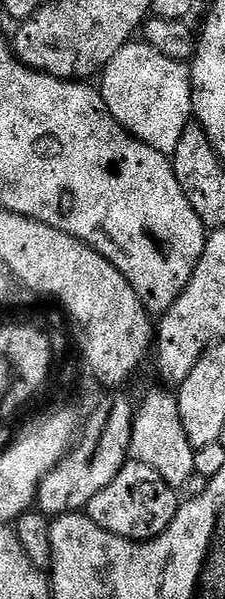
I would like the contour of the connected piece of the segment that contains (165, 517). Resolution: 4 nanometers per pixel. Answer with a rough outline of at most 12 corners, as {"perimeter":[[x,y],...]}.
{"perimeter":[[127,462],[87,509],[103,530],[153,540],[178,493],[151,466]]}

